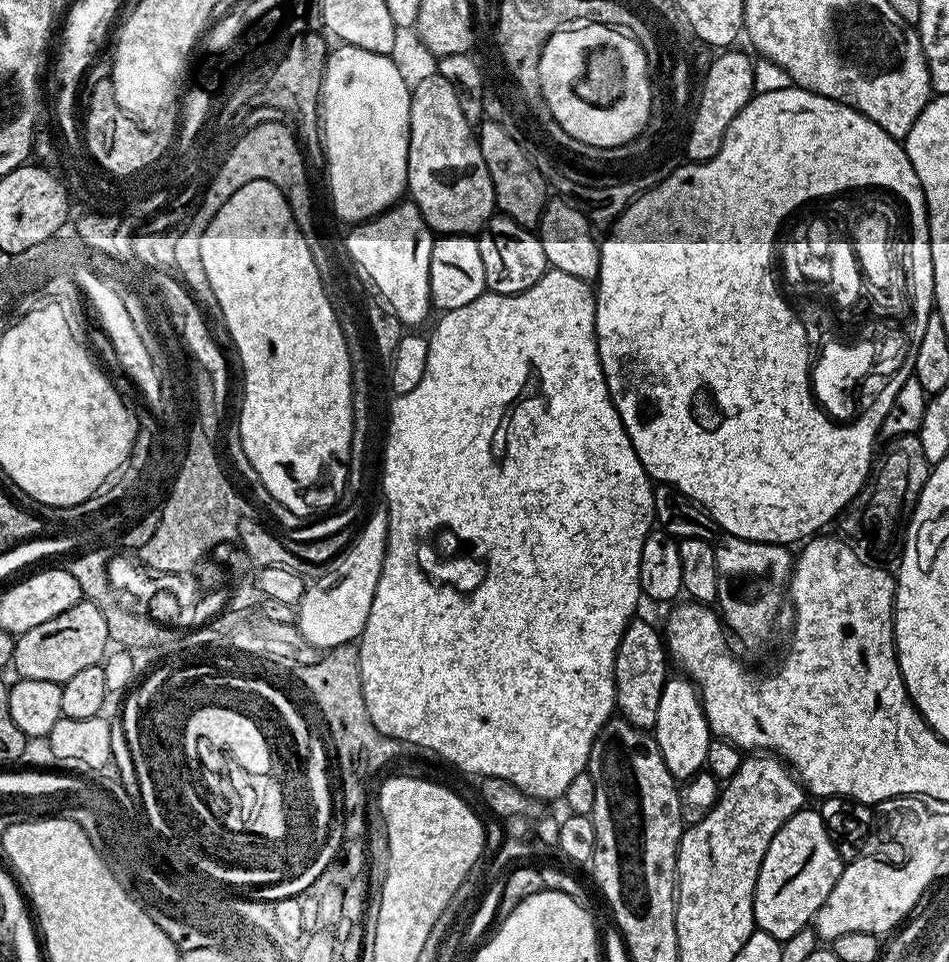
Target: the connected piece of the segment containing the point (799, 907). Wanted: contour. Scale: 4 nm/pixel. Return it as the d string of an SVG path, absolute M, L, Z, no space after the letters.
M811 806L801 808L776 831L766 850L766 858L762 858L756 893L752 895L756 928L783 942L798 934L798 930L809 927L822 902L826 902L830 890L834 890L834 882L838 882L844 866L845 861L840 859L840 851L837 850L836 843L832 841L832 835L828 832L825 817L820 817Z

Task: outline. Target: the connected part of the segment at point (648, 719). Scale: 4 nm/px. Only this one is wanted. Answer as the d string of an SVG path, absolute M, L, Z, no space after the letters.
M634 618L622 634L614 662L616 708L619 715L634 727L652 730L658 718L658 702L662 702L664 683L670 679L670 657L661 629L648 620Z

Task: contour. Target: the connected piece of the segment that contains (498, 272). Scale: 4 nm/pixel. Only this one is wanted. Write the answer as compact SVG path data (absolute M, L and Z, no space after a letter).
M506 215L489 216L478 239L482 250L482 267L486 270L486 289L489 292L518 294L530 290L530 286L534 286L550 267L539 235L531 228L523 228Z

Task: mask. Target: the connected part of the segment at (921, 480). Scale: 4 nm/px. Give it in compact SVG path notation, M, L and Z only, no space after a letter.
M919 435L899 436L887 441L888 453L874 468L874 475L865 489L851 505L852 528L856 537L850 543L854 554L864 564L875 568L888 568L899 561L904 550L902 533L907 529L918 498L928 481L930 465L926 454L922 454L922 442Z

